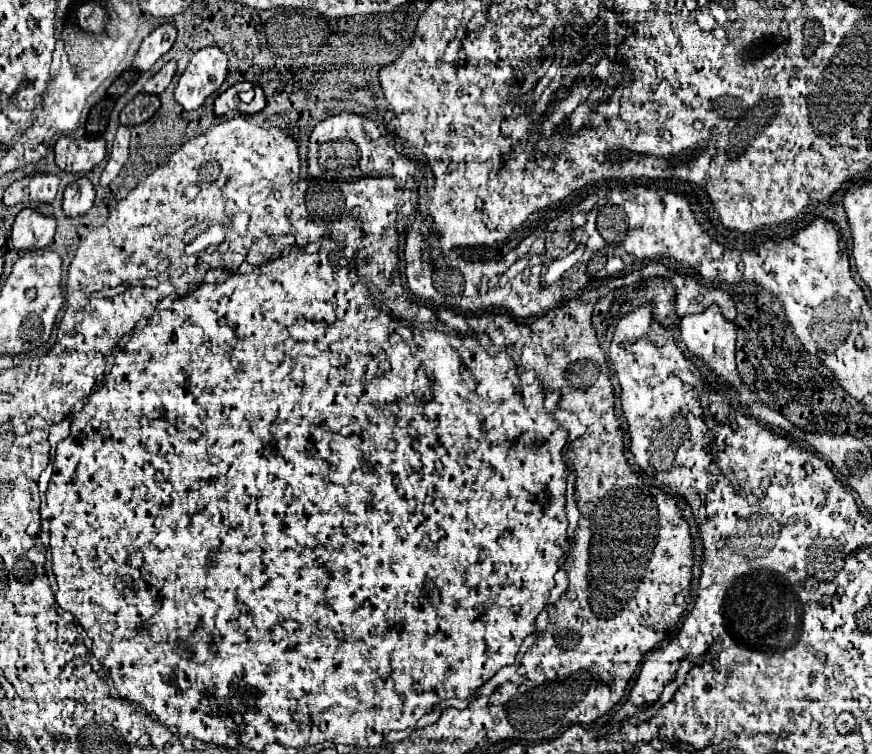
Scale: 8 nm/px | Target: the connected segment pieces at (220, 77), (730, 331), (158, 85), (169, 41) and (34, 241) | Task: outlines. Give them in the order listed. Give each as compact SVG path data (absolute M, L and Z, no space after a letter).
M205 47L189 61L175 89L175 99L187 111L199 109L203 101L221 87L227 73L227 55L219 47Z
M711 305L703 313L695 313L681 319L681 339L687 345L687 349L695 353L703 363L707 363L723 381L727 381L727 387L733 387L741 397L743 383L735 367L735 337L737 337L735 333L737 333L735 323L723 317L719 305Z
M169 61L167 65L163 65L163 67L161 67L161 71L157 71L157 73L147 81L145 91L147 91L147 93L161 95L161 93L169 87L169 83L173 81L175 71L177 71L177 61Z
M163 23L153 31L153 37L145 37L139 53L133 59L133 65L139 65L139 69L151 69L155 65L155 61L165 55L171 45L175 43L177 37L177 29L171 23Z
M23 209L13 223L13 245L15 249L41 249L53 241L55 219L35 209Z

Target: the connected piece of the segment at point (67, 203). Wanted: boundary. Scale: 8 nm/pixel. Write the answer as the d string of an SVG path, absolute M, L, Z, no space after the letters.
M81 177L71 185L67 185L63 195L63 211L71 217L83 215L93 207L93 199L95 199L93 183L87 177Z

